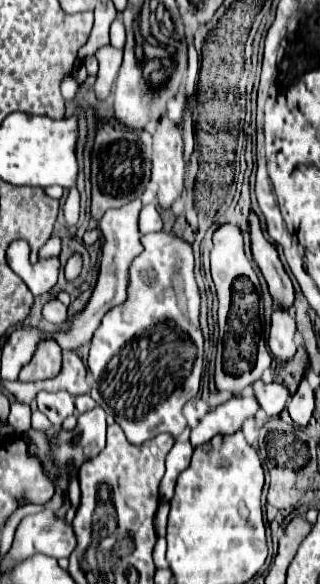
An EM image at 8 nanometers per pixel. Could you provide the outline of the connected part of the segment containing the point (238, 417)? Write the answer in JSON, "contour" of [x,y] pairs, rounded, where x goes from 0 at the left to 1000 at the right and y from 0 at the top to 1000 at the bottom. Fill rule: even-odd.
{"contour":[[[741,676],[716,683],[709,690],[684,693],[678,700],[659,700],[609,735],[597,735],[597,762],[634,762],[659,755],[672,745],[728,745],[753,735],[753,728],[797,714],[809,700],[809,690],[797,680],[759,680]]]}

